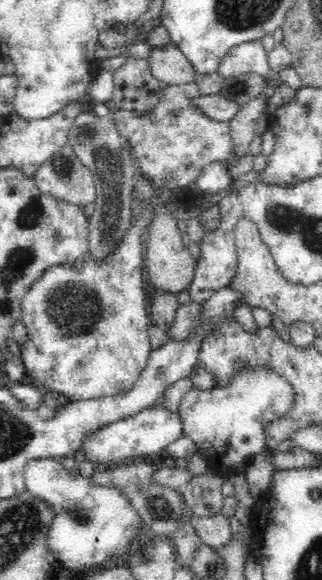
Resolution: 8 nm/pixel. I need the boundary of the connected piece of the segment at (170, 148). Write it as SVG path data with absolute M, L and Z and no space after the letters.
M164 85L162 91L160 91L160 97L156 99L151 110L147 112L116 109L110 116L114 120L115 127L120 132L122 139L130 147L129 155L134 158L139 174L150 180L150 183L162 194L177 187L187 190L193 189L194 182L210 163L221 163L229 170L232 163L238 161L238 158L232 158L234 140L228 122L214 121L213 118L206 117L200 109L197 109L194 101L185 96L182 86Z

